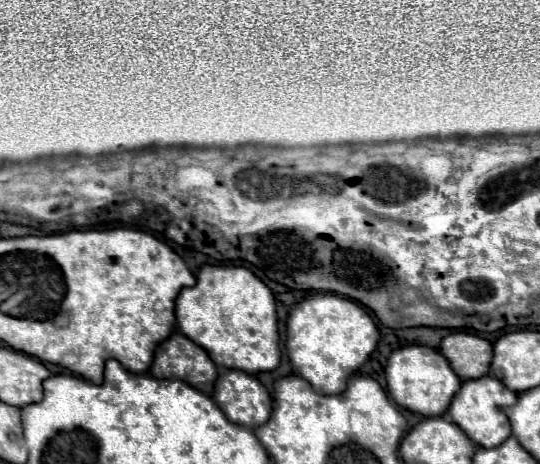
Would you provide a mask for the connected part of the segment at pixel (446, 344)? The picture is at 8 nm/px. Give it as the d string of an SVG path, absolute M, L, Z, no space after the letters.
M455 332L443 338L439 350L443 356L447 356L449 364L461 380L481 378L489 372L493 348L485 338L469 332Z

